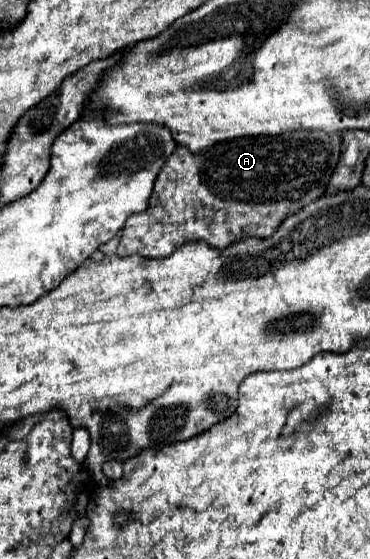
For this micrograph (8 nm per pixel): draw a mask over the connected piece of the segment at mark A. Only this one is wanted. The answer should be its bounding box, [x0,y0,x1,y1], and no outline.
[118,131,340,257]

